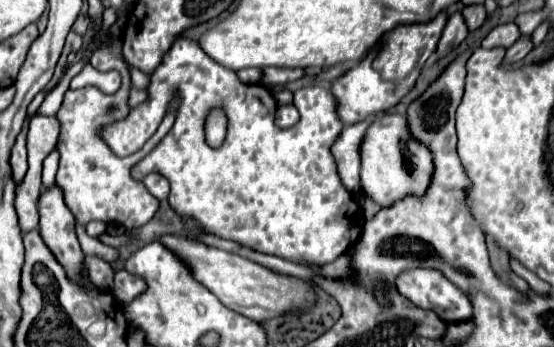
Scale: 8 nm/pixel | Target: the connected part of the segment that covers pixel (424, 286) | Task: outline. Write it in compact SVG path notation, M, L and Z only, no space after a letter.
M408 269L408 271L402 271L396 277L396 289L400 291L400 295L406 295L406 299L412 301L416 307L434 311L444 323L468 321L472 317L472 303L464 295L464 291L460 291L452 281L448 281L436 269Z

